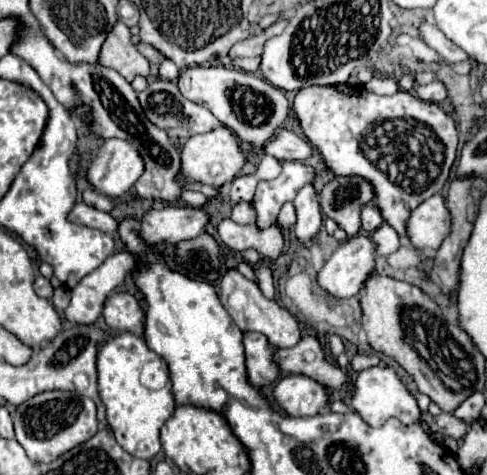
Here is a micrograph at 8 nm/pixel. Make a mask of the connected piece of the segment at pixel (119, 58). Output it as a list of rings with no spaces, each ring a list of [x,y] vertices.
[[[120,20],[116,22],[116,26],[112,28],[112,32],[108,34],[108,38],[102,46],[100,64],[116,70],[128,82],[132,82],[136,76],[148,76],[148,72],[150,72],[150,62],[132,44],[130,30]]]

